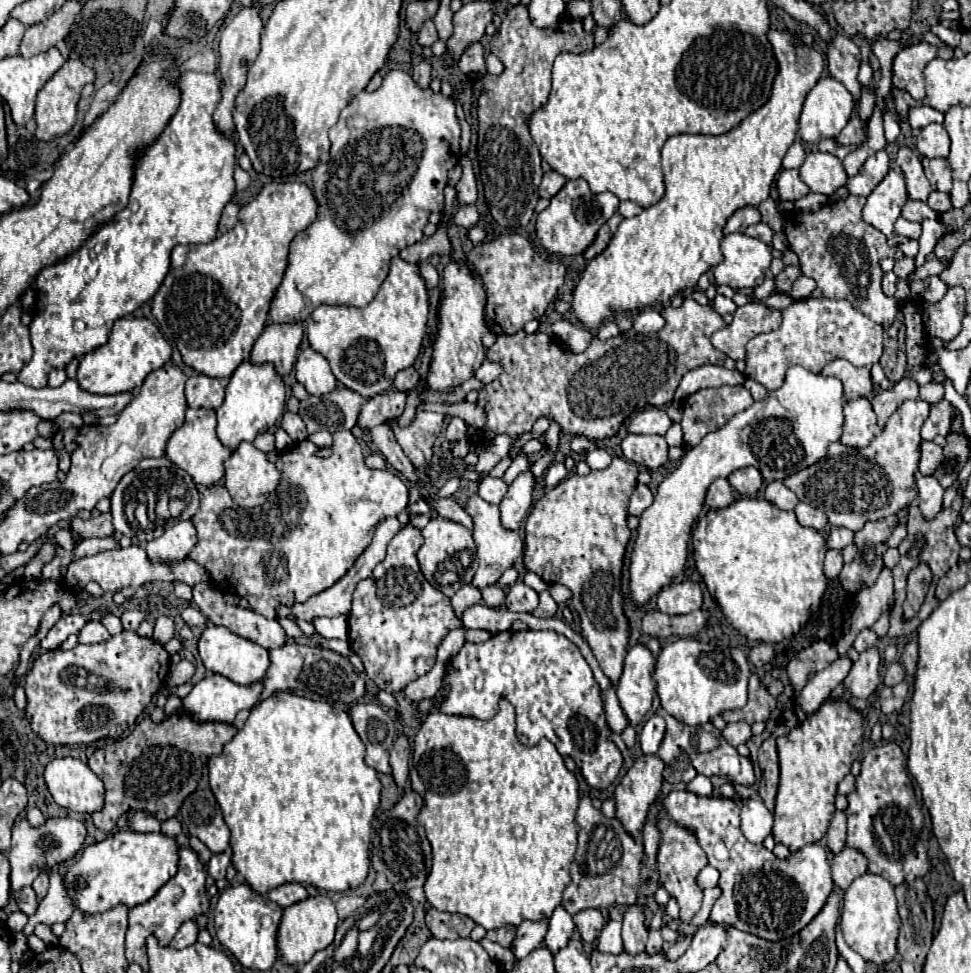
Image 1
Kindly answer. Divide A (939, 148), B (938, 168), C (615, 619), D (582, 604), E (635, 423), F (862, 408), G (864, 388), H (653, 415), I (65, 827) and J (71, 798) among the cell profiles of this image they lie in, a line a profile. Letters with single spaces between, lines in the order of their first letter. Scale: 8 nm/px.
A
B
C D
E H
F
G
I
J

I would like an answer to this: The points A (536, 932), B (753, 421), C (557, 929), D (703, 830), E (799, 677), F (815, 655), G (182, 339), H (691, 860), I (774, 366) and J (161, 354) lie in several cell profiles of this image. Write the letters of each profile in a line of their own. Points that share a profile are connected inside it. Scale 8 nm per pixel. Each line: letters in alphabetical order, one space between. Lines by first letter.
A
B
C
D
E F
G
H
I
J

